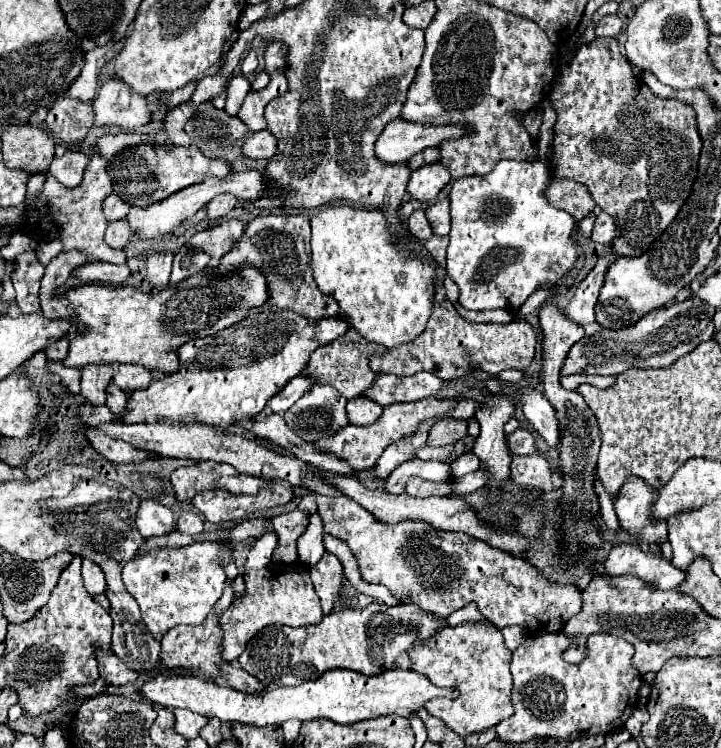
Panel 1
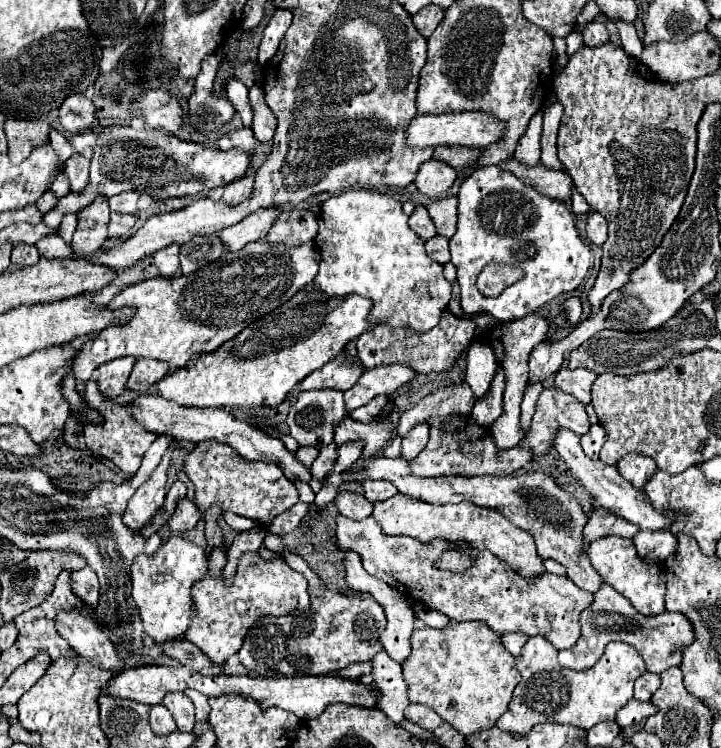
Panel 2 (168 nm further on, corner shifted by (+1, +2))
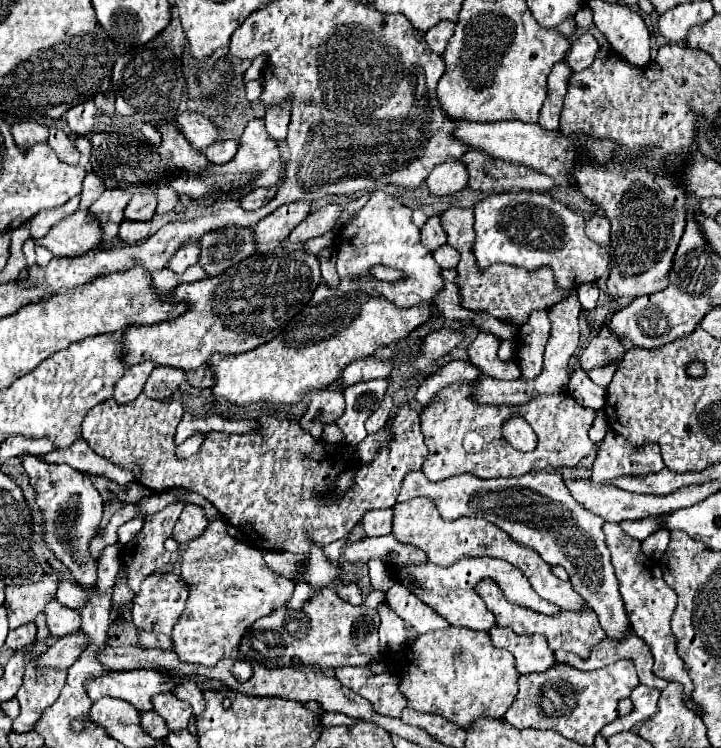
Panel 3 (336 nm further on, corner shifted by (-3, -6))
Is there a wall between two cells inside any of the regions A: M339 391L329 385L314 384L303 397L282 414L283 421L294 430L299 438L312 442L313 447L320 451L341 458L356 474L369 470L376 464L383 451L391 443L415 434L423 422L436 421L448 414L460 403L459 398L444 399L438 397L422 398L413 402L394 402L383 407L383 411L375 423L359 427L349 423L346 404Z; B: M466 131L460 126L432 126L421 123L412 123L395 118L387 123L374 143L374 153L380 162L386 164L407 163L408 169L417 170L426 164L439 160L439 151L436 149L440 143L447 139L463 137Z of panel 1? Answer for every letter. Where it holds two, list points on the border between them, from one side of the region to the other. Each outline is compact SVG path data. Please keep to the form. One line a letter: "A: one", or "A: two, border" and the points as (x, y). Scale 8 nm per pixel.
A: two, border (349, 423), (328, 437), (319, 438), (313, 443)
B: two, border (435, 147), (429, 146), (421, 149), (407, 162)

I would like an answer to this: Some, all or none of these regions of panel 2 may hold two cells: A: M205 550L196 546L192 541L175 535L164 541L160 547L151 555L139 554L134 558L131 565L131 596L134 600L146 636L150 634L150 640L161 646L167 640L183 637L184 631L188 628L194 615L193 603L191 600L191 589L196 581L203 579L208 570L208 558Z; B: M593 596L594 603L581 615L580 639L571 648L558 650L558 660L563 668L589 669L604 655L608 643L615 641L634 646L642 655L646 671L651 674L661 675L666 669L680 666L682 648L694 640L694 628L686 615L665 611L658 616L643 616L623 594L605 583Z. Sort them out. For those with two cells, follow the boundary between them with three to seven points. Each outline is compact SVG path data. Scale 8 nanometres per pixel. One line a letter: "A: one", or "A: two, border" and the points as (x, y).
A: one
B: one

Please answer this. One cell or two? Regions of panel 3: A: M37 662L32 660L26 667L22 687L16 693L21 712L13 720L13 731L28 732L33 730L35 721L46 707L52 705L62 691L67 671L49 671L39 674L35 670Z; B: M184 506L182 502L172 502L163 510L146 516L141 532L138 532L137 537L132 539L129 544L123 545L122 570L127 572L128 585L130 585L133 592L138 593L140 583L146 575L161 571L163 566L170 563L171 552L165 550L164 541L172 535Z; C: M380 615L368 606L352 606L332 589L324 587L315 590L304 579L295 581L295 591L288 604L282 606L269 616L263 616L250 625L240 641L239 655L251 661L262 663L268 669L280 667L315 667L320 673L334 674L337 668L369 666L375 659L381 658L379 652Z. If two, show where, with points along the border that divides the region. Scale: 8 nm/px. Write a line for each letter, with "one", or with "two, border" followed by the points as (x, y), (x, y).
A: one
B: one
C: one

